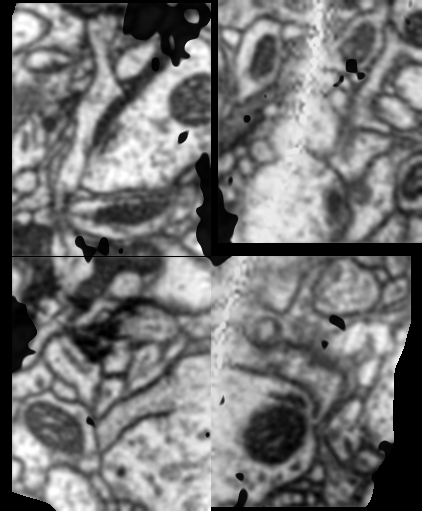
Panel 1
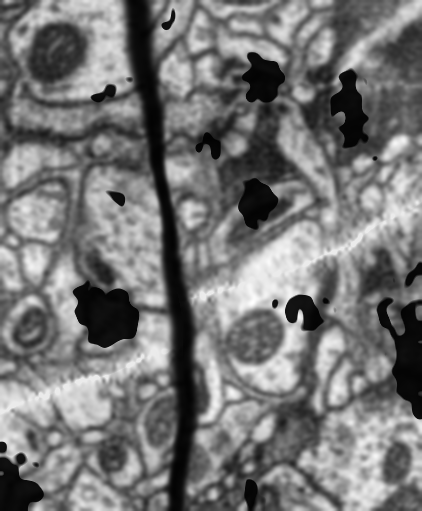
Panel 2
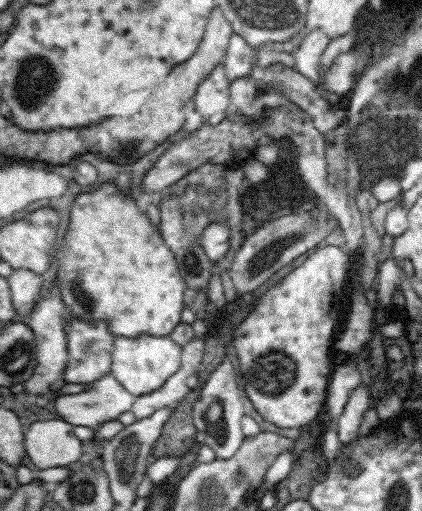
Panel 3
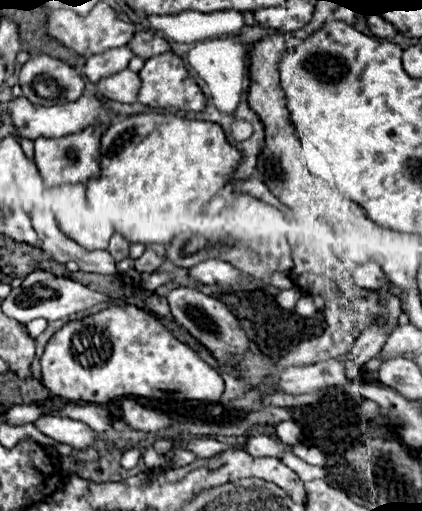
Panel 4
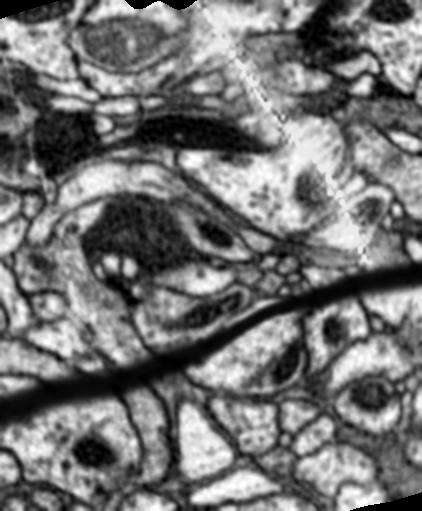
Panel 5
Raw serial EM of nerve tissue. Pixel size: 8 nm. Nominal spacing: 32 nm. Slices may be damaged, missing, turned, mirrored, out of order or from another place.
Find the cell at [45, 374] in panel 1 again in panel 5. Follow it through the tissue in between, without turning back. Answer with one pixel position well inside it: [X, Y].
[3, 240]

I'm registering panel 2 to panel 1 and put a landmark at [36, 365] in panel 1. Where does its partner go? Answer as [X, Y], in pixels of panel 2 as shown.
[287, 35]

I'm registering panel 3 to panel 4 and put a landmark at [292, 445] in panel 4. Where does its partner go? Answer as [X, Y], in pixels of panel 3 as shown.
[400, 187]

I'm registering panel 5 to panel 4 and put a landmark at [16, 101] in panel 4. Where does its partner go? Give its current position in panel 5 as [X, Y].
[398, 374]

